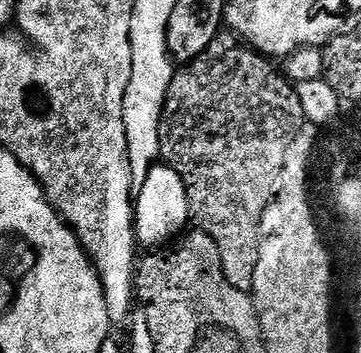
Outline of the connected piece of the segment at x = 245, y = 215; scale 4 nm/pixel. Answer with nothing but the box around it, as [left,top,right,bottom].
[160,35,305,293]

